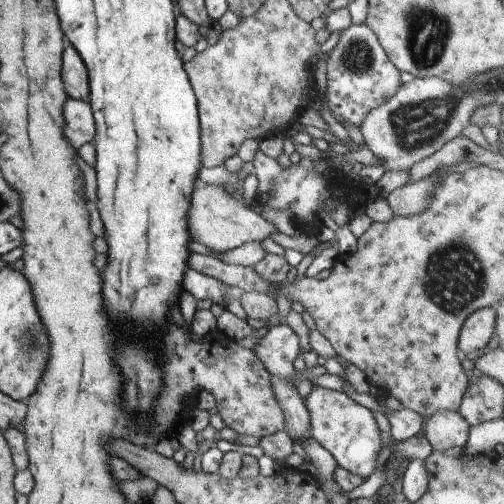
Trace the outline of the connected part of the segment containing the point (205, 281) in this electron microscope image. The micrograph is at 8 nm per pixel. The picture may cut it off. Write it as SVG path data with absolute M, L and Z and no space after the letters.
M189 269L183 278L183 290L189 292L196 300L209 300L212 304L225 306L229 287L220 280L209 278L196 270Z

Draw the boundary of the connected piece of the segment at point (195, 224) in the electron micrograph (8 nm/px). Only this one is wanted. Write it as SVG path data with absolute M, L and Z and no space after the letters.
M206 183L191 194L191 214L189 214L189 232L191 238L201 241L210 251L222 253L234 249L243 243L260 243L277 231L272 222L260 216L257 211L244 208L243 204L235 202L222 188Z

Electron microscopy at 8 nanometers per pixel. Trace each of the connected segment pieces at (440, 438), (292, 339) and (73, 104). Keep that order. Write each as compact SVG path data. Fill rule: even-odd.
M438 410L423 419L421 434L429 441L433 450L447 450L453 446L463 448L470 424L452 410Z
M278 323L268 328L265 336L250 349L273 377L296 379L299 375L292 365L300 351L299 341L295 332L286 324Z
M65 100L63 104L63 136L73 150L91 142L93 118L85 100Z

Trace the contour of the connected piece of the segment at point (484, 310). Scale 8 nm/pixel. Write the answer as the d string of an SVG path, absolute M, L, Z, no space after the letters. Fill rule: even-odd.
M481 307L472 312L461 325L457 346L465 355L474 355L489 342L494 332L496 313L493 307Z

